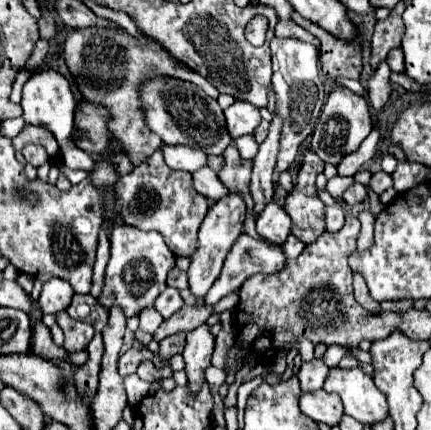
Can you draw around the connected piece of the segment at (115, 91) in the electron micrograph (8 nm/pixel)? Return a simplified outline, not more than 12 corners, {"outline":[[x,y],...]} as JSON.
{"outline":[[72,30],[64,58],[78,92],[112,112],[110,132],[138,166],[162,140],[138,86],[160,72],[218,90],[146,38]]}

